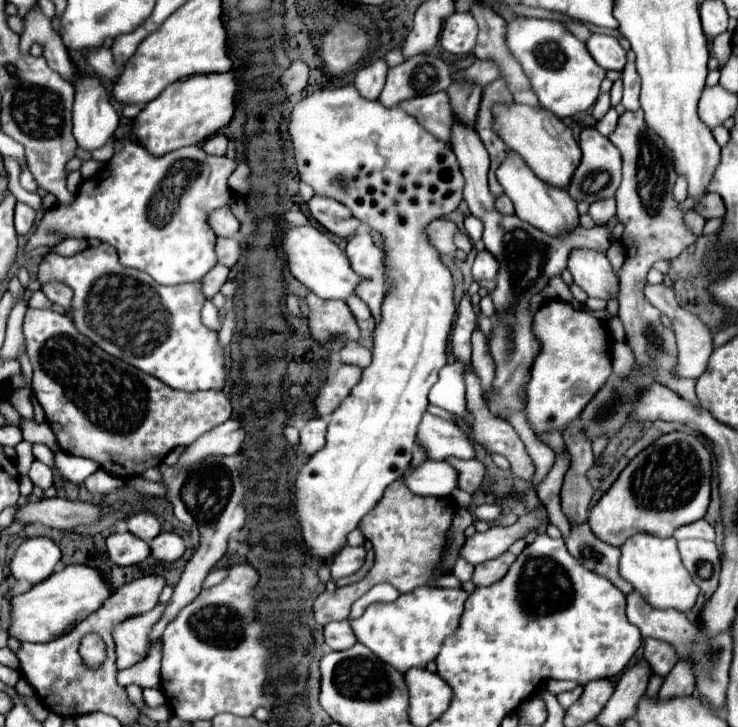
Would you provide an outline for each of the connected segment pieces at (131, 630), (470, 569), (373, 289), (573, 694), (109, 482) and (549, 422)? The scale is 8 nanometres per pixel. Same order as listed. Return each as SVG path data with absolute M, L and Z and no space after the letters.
M165 604L155 606L153 610L125 618L123 622L115 624L113 628L113 640L115 640L115 654L117 654L117 670L125 670L133 664L137 664L141 658L145 658L149 644L147 644L147 632L151 630L151 624L159 620L163 614Z
M461 556L457 557L453 574L461 581L471 581L472 574L474 572L474 566L466 562Z
M357 232L347 242L347 258L355 272L363 276L357 296L371 308L375 320L379 320L381 302L385 296L385 268L383 268L383 250L377 248L369 232Z
M577 686L575 690L571 690L571 692L563 692L563 694L557 694L557 700L559 700L559 704L567 710L573 702L577 702L579 700L579 696L581 696L581 692L583 692L583 688L581 686Z
M101 468L101 470L97 470L95 474L91 474L91 476L85 480L85 486L87 486L89 492L107 494L107 492L113 490L113 488L123 486L123 480L117 478L117 476L111 476L109 472L105 472L105 470Z
M563 300L543 302L541 308L537 310L537 314L535 314L533 328L535 328L533 334L537 336L541 348L539 348L539 354L535 356L533 366L531 366L531 380L529 380L529 386L527 386L525 412L527 412L527 418L529 418L535 432L549 430L549 428L563 430L575 418L579 418L583 408L591 402L591 398L601 390L601 386L611 376L611 356L609 356L607 328L603 326L603 322L599 318L595 318L587 312L581 312L581 310L573 310L573 306L569 302L563 302Z

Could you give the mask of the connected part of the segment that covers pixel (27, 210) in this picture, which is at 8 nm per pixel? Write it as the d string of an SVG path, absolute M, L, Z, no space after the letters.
M19 202L15 208L15 230L23 236L31 230L33 222L35 222L35 210L31 206Z

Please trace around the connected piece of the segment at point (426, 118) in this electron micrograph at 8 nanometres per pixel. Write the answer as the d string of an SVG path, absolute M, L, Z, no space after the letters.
M435 92L427 96L415 96L399 104L407 114L415 116L423 128L427 128L435 138L449 142L451 128L451 106L447 92Z

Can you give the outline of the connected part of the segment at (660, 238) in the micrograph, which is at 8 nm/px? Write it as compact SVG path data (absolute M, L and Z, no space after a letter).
M641 110L621 114L615 132L609 134L609 140L619 148L623 156L623 182L615 194L617 218L625 224L621 242L627 248L625 264L619 270L619 320L623 322L625 338L635 354L637 368L647 368L655 382L667 386L681 398L699 406L695 394L697 380L679 378L675 374L679 354L675 332L661 322L661 312L643 296L643 284L651 264L657 260L673 260L679 256L679 252L695 242L693 232L683 224L683 212L677 208L677 202L671 196L673 184L677 180L675 168L671 166L671 154L667 148L663 148L659 136L653 134L653 144L647 144L649 138L651 132L647 132L647 126L643 124Z

